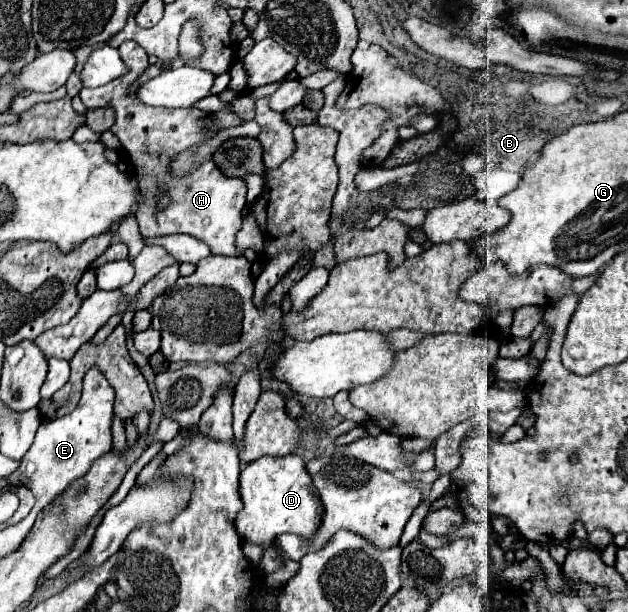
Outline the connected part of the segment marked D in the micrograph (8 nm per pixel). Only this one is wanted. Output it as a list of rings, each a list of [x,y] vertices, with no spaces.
[[[290,454],[282,458],[262,456],[240,472],[240,494],[244,508],[236,516],[236,528],[244,542],[270,546],[278,534],[290,532],[302,540],[310,540],[320,528],[322,500],[312,488],[310,474],[300,456]]]

